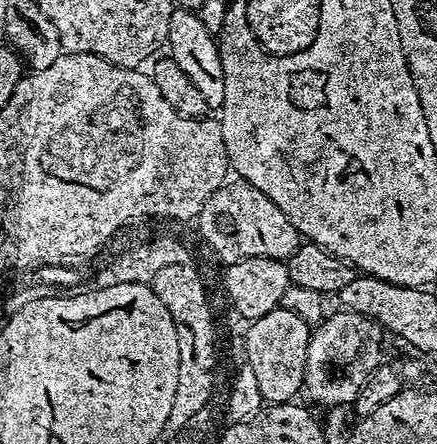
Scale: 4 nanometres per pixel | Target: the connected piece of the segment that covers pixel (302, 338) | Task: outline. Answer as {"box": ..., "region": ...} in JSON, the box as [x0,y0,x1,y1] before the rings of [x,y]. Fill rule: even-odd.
{"box":[244,308,311,407],"region":[[[283,308],[272,309],[267,315],[263,315],[257,321],[248,326],[245,333],[245,358],[244,360],[255,371],[255,380],[259,383],[259,395],[270,406],[276,407],[294,400],[293,397],[298,392],[302,392],[305,383],[305,368],[307,367],[307,349],[311,336],[311,327],[299,319],[299,315],[293,314]]]}

